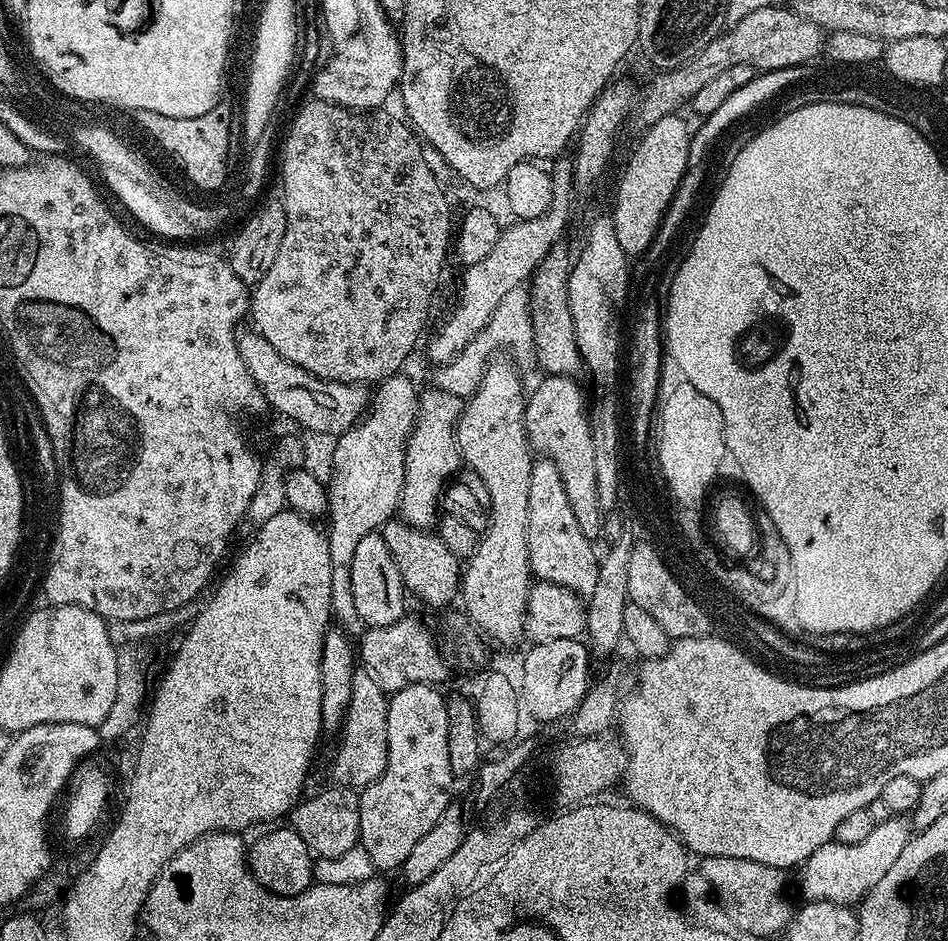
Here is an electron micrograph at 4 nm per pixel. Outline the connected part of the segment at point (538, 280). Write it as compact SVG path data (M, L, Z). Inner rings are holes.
M556 246L551 253L541 262L540 267L530 277L531 311L533 322L533 338L535 340L535 359L540 359L540 364L545 373L554 376L575 377L576 371L581 371L582 361L580 358L580 347L576 345L576 334L574 322L568 305L568 274L570 271L570 260L564 257L562 247Z

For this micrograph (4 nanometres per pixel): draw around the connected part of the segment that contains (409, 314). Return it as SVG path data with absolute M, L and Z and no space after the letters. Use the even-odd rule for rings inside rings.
M309 99L309 104L304 104L300 108L300 113L292 120L292 125L288 128L288 133L284 136L284 149L280 152L280 184L284 187L284 196L282 195L282 203L286 210L286 234L282 234L282 246L278 250L278 258L274 258L270 270L266 270L266 274L251 289L250 292L250 320L253 320L255 331L262 338L268 341L274 350L278 350L278 354L288 359L296 366L300 366L302 370L306 370L310 375L316 376L322 380L340 380L342 383L363 384L365 386L375 385L377 382L384 381L390 376L397 375L401 371L400 368L408 360L408 355L412 352L412 347L421 340L425 335L424 327L428 324L428 311L432 308L432 299L436 296L436 287L440 284L440 267L444 264L444 259L450 256L450 243L454 238L454 216L448 210L448 200L444 197L444 188L440 185L438 177L432 173L432 168L428 165L428 160L424 157L426 153L425 145L422 143L421 137L403 119L395 120L392 116L387 116L384 110L353 110L343 108L341 104L328 104L325 100Z

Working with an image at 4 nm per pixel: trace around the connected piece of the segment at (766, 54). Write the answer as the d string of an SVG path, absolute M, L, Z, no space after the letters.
M779 6L754 10L754 14L746 14L746 18L721 31L693 60L688 60L677 68L657 71L656 77L639 93L638 103L634 108L634 120L637 120L640 126L647 126L658 122L658 118L673 115L679 109L676 107L679 106L680 100L691 101L701 86L729 66L749 64L760 72L798 68L807 65L807 60L814 59L819 52L823 53L825 48L825 29L801 16L799 11L792 9L791 12L790 9Z

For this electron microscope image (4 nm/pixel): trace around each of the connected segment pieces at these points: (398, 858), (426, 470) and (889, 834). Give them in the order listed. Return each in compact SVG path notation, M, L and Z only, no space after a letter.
M411 684L402 690L391 693L388 701L388 717L386 718L386 742L388 743L388 761L386 762L386 770L382 770L382 774L370 786L366 786L360 792L360 843L359 847L366 850L366 854L370 854L370 862L374 862L374 866L381 873L388 872L391 868L399 869L410 854L410 850L414 850L415 844L424 837L430 830L430 826L434 826L434 822L438 822L438 818L442 818L442 814L449 806L450 797L448 791L452 788L454 777L450 770L450 753L446 746L446 706L448 705L445 693L440 693L439 687L430 684Z
M433 386L428 390L419 393L416 424L405 454L405 482L398 512L407 524L431 529L437 523L446 485L462 468L460 448L456 444L456 421L460 419L462 400Z
M888 818L888 821L877 823L874 830L866 837L866 842L854 842L853 844L830 843L818 846L810 858L806 858L803 864L799 865L800 872L800 892L804 895L805 901L810 900L829 900L835 904L846 904L849 906L859 905L865 894L886 875L886 870L894 866L894 861L902 850L906 850L910 839L910 824L904 818Z

